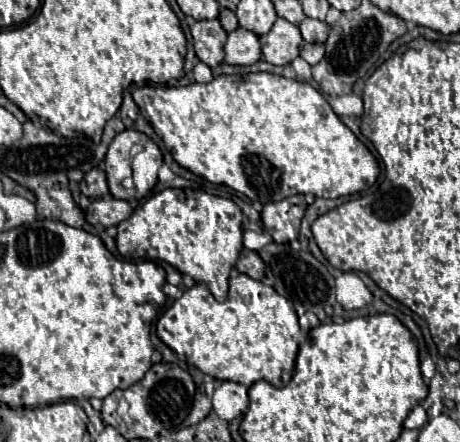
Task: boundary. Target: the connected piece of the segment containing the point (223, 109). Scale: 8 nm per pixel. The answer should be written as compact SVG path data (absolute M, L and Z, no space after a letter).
M272 73L219 75L209 83L185 87L139 87L133 91L133 99L181 167L211 183L227 185L251 201L271 203L297 193L313 193L323 198L348 196L369 189L379 175L379 163L371 151L333 113L327 99L303 81Z

